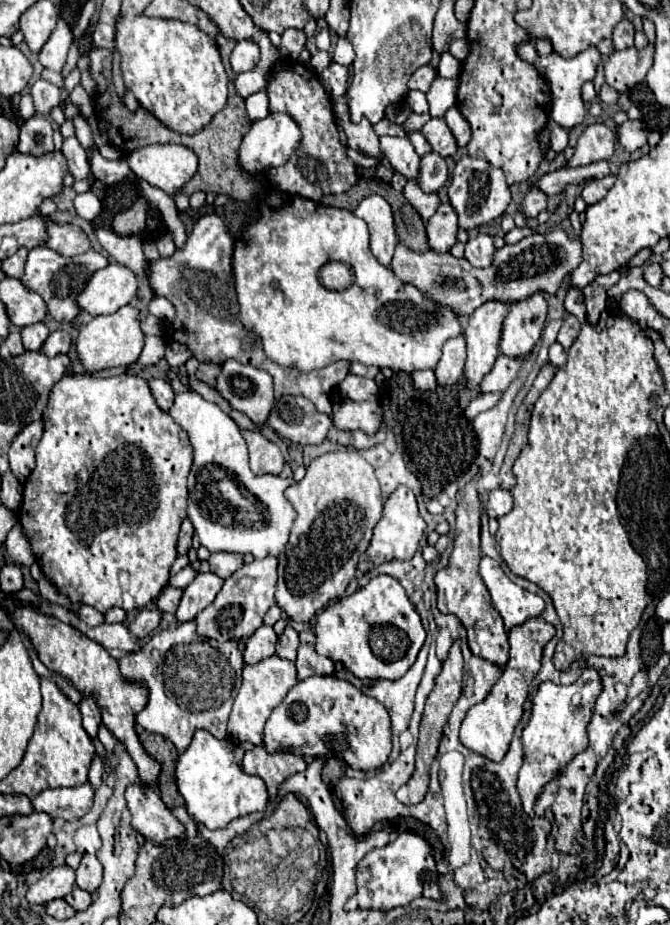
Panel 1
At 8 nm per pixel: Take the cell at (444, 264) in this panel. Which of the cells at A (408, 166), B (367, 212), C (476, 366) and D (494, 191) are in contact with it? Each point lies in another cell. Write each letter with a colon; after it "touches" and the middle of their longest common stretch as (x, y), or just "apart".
A: apart
B: touches (392, 255)
C: touches (486, 302)
D: apart

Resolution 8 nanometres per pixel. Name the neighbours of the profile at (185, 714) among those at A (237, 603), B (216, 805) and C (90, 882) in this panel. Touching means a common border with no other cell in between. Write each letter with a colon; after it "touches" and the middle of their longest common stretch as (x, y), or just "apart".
A: touches (212, 639)
B: touches (203, 729)
C: apart

